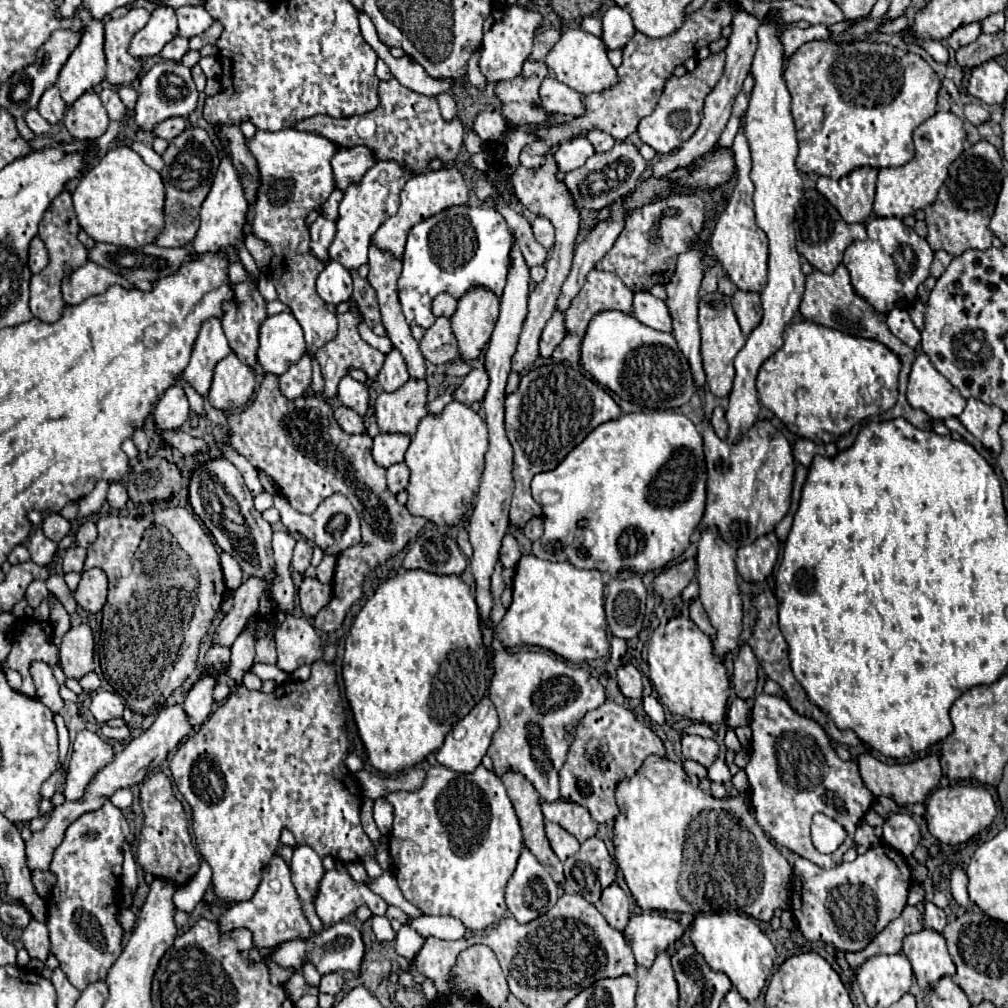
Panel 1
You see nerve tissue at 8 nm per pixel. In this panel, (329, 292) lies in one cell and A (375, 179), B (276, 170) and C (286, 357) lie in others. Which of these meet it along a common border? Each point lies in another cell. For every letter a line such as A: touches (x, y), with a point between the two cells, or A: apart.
A: touches (341, 265)
B: touches (315, 285)
C: apart

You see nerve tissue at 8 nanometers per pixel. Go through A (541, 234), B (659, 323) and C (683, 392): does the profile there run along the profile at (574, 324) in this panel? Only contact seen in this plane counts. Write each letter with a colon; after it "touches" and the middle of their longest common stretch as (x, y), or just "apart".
A: apart
B: touches (632, 304)
C: touches (604, 311)

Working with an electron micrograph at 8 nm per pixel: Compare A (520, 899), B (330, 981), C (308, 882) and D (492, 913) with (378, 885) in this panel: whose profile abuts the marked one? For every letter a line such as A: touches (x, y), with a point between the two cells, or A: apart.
A: apart
B: apart
C: apart
D: touches (403, 894)

